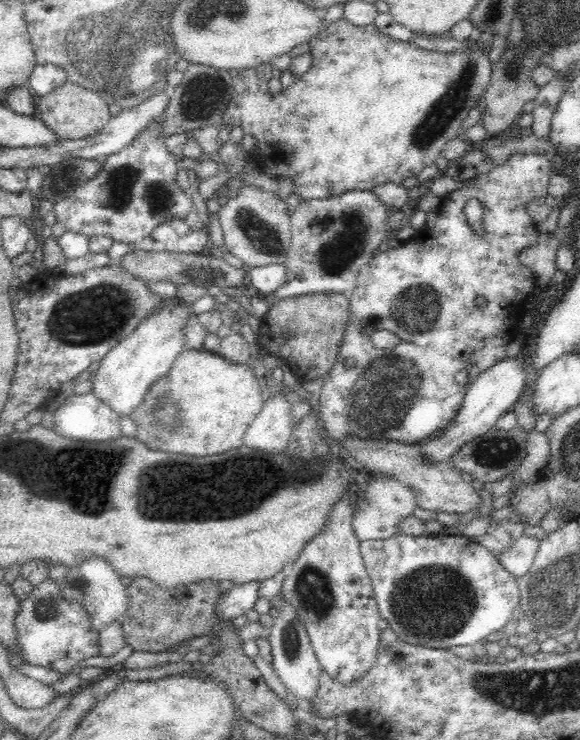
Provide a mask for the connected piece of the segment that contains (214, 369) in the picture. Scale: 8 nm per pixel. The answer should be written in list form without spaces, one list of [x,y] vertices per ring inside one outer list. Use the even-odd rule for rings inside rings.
[[[184,349],[166,376],[151,384],[143,401],[132,411],[131,419],[137,428],[137,439],[152,450],[190,455],[212,456],[244,445],[242,438],[249,424],[262,408],[263,400],[254,370],[248,364],[229,362],[219,353]]]

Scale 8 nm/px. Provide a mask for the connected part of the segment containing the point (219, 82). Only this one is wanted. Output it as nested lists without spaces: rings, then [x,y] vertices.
[[[189,63],[181,83],[170,92],[170,100],[160,122],[160,133],[164,140],[171,134],[218,124],[233,93],[231,74],[226,69],[215,69],[208,65]]]

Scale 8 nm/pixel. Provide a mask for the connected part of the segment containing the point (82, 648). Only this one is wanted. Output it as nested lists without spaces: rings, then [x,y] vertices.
[[[46,578],[33,586],[16,612],[16,640],[28,664],[45,666],[61,674],[76,664],[99,654],[99,632],[91,625],[87,612],[75,600],[64,600],[59,584]]]

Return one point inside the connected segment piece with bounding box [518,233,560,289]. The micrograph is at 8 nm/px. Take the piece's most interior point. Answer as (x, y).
(541, 258)

